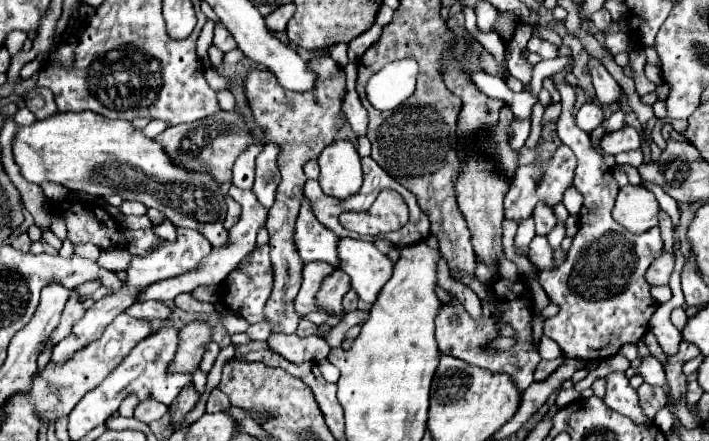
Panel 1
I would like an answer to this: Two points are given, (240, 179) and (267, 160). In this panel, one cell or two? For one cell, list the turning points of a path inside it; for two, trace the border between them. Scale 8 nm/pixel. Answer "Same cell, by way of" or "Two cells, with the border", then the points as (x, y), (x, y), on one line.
Two cells, with the border (252, 190), (256, 176), (256, 157), (258, 156), (258, 153), (261, 152), (264, 145)

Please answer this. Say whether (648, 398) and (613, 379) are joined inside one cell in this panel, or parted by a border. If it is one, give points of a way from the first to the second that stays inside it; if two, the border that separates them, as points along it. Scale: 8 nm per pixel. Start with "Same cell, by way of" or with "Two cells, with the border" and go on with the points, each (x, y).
Two cells, with the border (636, 390), (641, 410), (649, 418), (653, 419)

